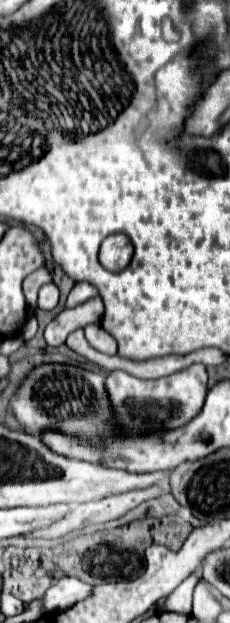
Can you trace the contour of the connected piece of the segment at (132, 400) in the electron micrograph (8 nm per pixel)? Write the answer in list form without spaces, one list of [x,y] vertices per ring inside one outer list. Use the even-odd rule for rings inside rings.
[[[193,364],[181,372],[175,372],[159,380],[141,380],[127,374],[125,370],[113,370],[107,374],[107,388],[109,398],[115,406],[115,414],[119,416],[119,424],[125,424],[127,430],[179,428],[201,410],[201,404],[207,396],[207,372],[205,366]]]

